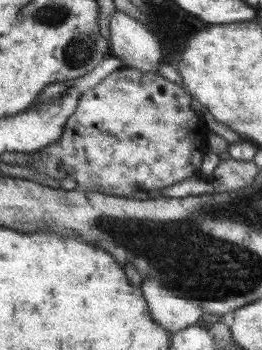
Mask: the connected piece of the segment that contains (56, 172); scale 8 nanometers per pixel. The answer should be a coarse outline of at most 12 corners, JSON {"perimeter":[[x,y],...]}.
{"perimeter":[[124,67],[28,168],[132,199],[197,176],[192,96]]}

